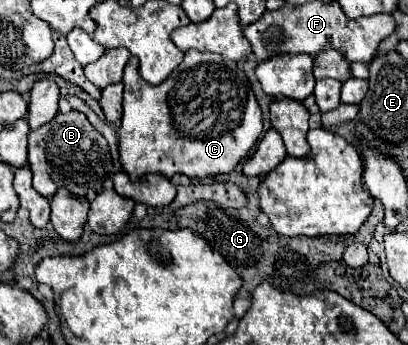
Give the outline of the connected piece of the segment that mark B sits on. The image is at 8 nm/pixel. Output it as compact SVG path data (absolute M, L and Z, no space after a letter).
M59 113L55 121L29 133L29 169L33 173L33 187L43 197L51 199L57 189L67 189L77 197L87 197L89 193L99 193L103 181L111 173L111 155L105 137L93 129L83 113Z

